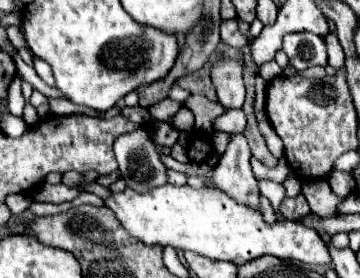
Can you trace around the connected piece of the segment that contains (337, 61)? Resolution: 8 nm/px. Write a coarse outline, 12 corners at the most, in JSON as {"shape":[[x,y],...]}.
{"shape":[[330,33],[324,41],[328,47],[328,65],[338,69],[344,65],[344,53]]}

